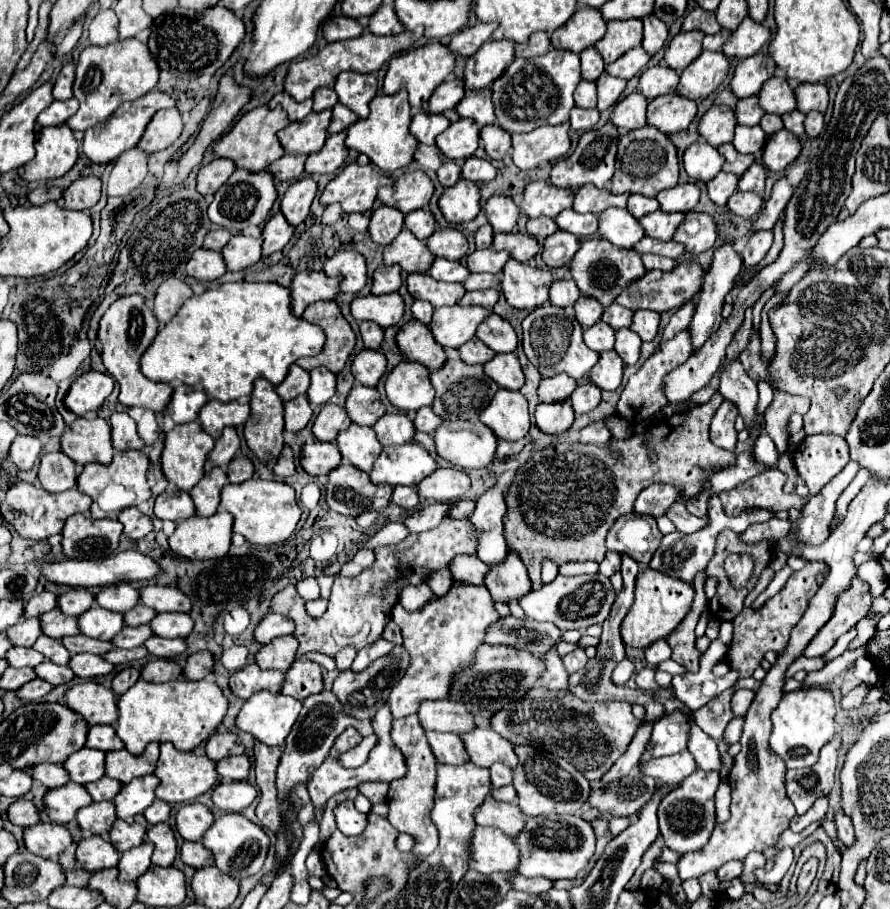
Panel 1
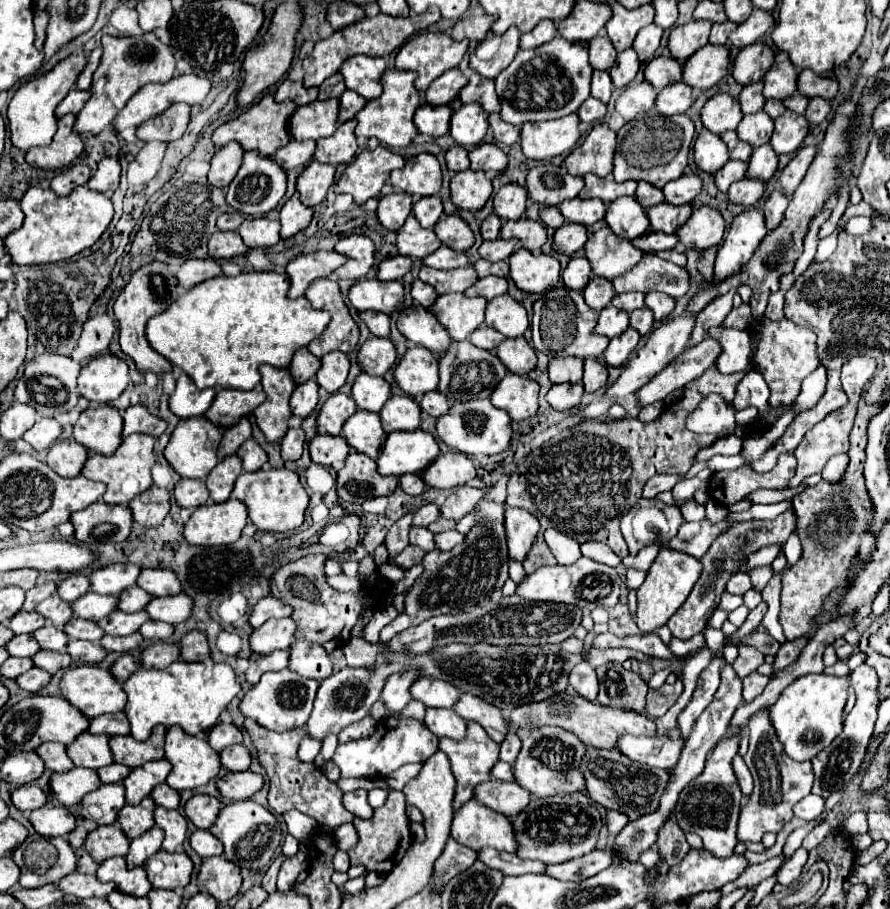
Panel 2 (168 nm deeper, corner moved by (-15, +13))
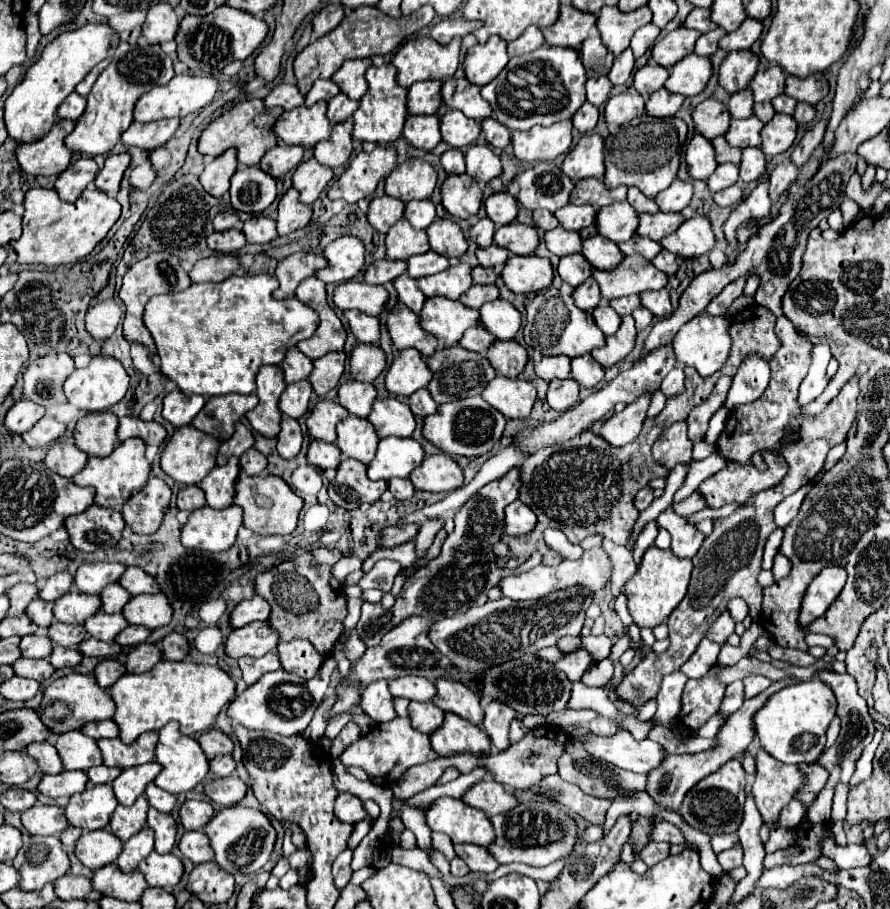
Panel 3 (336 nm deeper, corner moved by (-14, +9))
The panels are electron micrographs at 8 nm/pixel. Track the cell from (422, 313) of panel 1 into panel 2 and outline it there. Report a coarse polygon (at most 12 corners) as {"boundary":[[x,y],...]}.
{"boundary":[[421,280],[413,282],[411,296],[423,308],[437,298],[435,288]]}

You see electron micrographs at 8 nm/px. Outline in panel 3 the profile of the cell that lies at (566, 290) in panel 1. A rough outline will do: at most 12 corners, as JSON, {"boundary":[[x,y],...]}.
{"boundary":[[582,254],[560,258],[558,274],[572,288],[590,278]]}

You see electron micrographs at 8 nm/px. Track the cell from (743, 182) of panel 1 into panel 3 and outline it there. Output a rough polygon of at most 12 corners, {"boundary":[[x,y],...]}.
{"boundary":[[746,148],[740,178],[750,184],[764,176],[766,156],[760,148]]}

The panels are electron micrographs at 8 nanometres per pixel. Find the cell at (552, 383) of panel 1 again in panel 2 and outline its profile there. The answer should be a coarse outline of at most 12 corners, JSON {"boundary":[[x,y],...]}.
{"boundary":[[553,358],[549,378],[553,384],[581,382],[581,358]]}

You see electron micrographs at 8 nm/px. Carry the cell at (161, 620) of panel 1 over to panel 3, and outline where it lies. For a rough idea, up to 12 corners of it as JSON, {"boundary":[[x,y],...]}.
{"boundary":[[162,592],[130,598],[122,608],[128,624],[154,630],[170,622]]}

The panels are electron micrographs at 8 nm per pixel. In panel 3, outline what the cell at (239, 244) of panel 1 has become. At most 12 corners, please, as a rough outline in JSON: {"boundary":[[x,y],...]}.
{"boundary":[[268,216],[244,222],[246,240],[266,244],[274,240],[276,222]]}

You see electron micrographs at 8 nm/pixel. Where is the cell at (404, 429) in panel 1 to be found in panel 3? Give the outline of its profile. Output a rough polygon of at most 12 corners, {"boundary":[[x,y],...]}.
{"boundary":[[398,398],[376,400],[368,420],[378,438],[406,438],[416,428]]}

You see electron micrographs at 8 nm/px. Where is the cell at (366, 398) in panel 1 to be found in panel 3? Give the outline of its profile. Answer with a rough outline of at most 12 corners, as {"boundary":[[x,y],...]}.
{"boundary":[[348,380],[338,388],[340,406],[358,418],[370,414],[376,388]]}

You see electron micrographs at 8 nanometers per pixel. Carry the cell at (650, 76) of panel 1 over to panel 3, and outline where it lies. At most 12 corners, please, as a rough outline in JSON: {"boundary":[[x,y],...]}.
{"boundary":[[646,64],[636,70],[632,86],[644,98],[660,90],[668,68]]}

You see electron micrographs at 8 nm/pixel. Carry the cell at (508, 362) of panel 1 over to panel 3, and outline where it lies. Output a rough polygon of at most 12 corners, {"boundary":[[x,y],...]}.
{"boundary":[[496,340],[486,358],[498,374],[516,378],[528,362],[516,340]]}

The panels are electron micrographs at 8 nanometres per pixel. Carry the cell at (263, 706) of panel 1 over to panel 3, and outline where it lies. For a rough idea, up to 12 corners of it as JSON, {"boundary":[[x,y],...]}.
{"boundary":[[332,656],[310,680],[282,668],[230,702],[250,730],[302,734],[328,692]]}

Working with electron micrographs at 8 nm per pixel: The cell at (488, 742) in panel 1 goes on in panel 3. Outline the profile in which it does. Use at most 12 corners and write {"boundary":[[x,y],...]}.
{"boundary":[[436,678],[438,708],[482,722],[480,698],[452,678]]}

